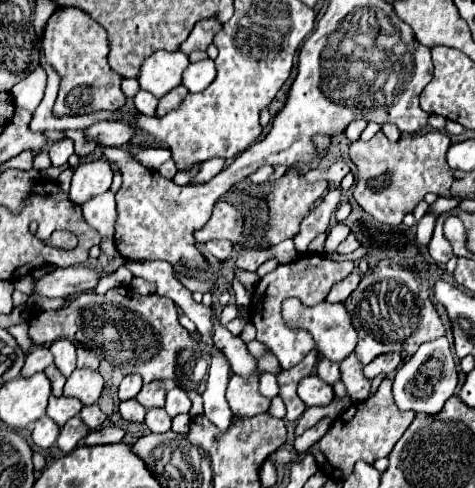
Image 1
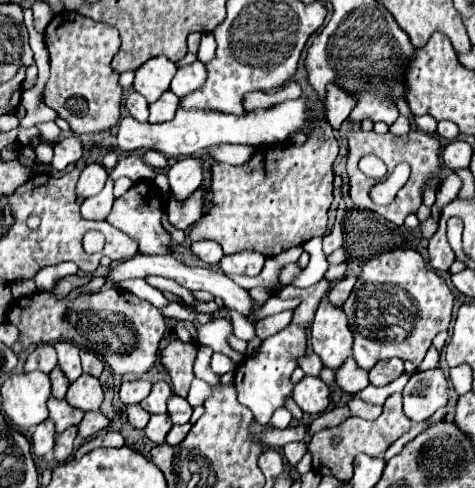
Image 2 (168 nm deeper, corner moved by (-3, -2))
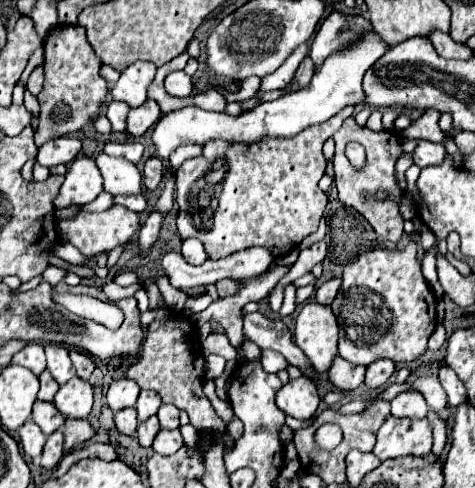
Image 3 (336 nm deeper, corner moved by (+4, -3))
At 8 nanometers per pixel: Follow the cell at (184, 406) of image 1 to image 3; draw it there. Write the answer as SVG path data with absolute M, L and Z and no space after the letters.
M162 404L160 410L158 410L158 420L160 420L160 426L162 428L178 428L180 422L178 422L178 408L174 404Z

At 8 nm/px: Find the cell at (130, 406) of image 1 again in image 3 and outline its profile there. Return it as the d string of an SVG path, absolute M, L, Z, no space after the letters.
M124 408L124 410L116 412L114 420L116 420L116 426L122 434L134 434L136 432L136 426L138 426L136 408Z

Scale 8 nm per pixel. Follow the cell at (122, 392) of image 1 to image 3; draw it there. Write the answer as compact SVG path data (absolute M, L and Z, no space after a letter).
M114 380L108 388L108 394L106 394L106 400L108 400L108 406L118 412L122 408L128 408L128 406L134 406L136 404L136 398L140 394L140 386L134 382L134 380Z

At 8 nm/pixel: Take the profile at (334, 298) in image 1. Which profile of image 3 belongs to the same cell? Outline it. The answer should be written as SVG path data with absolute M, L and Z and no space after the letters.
M332 278L332 280L324 282L316 290L316 302L320 302L320 304L332 304L332 300L336 298L336 294L340 290L340 284L342 284L342 278Z

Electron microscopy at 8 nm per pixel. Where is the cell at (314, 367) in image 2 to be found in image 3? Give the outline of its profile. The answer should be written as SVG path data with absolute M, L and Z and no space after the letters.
M262 350L262 368L266 372L280 372L280 370L286 370L288 366L290 364L282 354L272 352L272 350Z

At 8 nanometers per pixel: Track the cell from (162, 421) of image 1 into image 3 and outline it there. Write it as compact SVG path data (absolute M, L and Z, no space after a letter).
M150 416L146 422L140 422L140 428L136 430L136 436L138 436L140 446L144 446L144 448L152 446L152 440L154 440L154 436L158 432L160 432L160 424L158 424L158 418L156 416Z

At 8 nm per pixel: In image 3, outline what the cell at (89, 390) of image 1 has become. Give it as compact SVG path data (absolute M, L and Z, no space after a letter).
M78 376L68 380L54 398L56 408L66 418L86 418L92 410L92 402L94 402L92 386Z

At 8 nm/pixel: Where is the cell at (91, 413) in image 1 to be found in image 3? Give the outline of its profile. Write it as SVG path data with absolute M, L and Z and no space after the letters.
M66 420L64 436L66 436L64 448L66 448L66 452L70 452L72 448L90 440L94 436L94 428L90 426L88 420Z

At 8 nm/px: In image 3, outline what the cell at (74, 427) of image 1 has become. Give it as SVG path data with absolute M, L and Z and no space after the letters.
M56 430L54 434L48 436L48 442L44 446L42 466L54 470L58 466L58 462L62 460L62 456L64 456L64 434L62 434L62 430Z

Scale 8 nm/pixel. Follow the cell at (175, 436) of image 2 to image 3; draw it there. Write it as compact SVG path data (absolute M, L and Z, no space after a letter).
M160 430L154 438L154 444L152 444L152 450L162 454L162 456L168 456L168 454L174 454L182 448L182 436L180 436L180 430Z

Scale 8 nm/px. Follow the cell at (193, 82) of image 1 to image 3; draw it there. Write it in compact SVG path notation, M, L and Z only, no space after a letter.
M184 70L170 72L164 82L168 94L172 96L190 96L192 94L192 78Z

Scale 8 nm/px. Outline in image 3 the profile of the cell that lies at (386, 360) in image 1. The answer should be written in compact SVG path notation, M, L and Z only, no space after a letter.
M382 358L382 360L376 360L372 362L368 368L366 368L366 380L364 384L370 388L370 390L378 390L382 388L388 378L394 374L394 362L388 360L388 358Z

